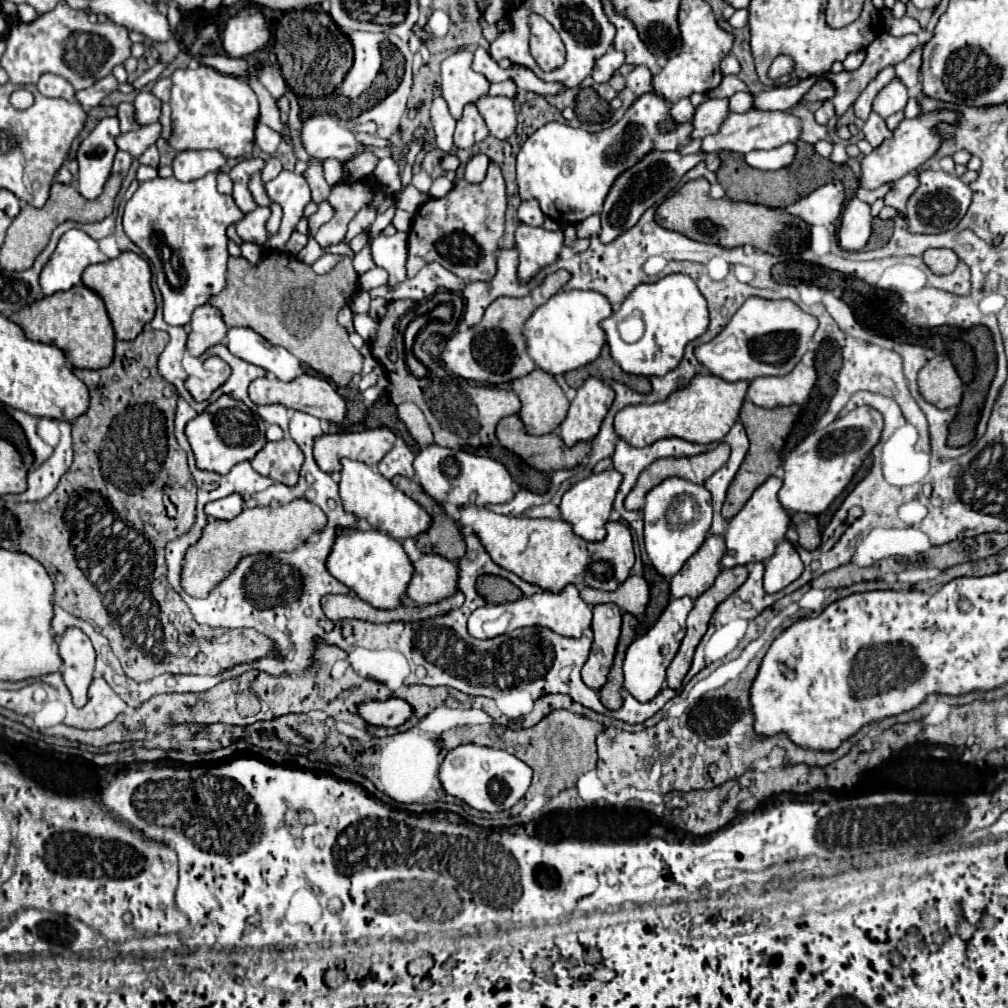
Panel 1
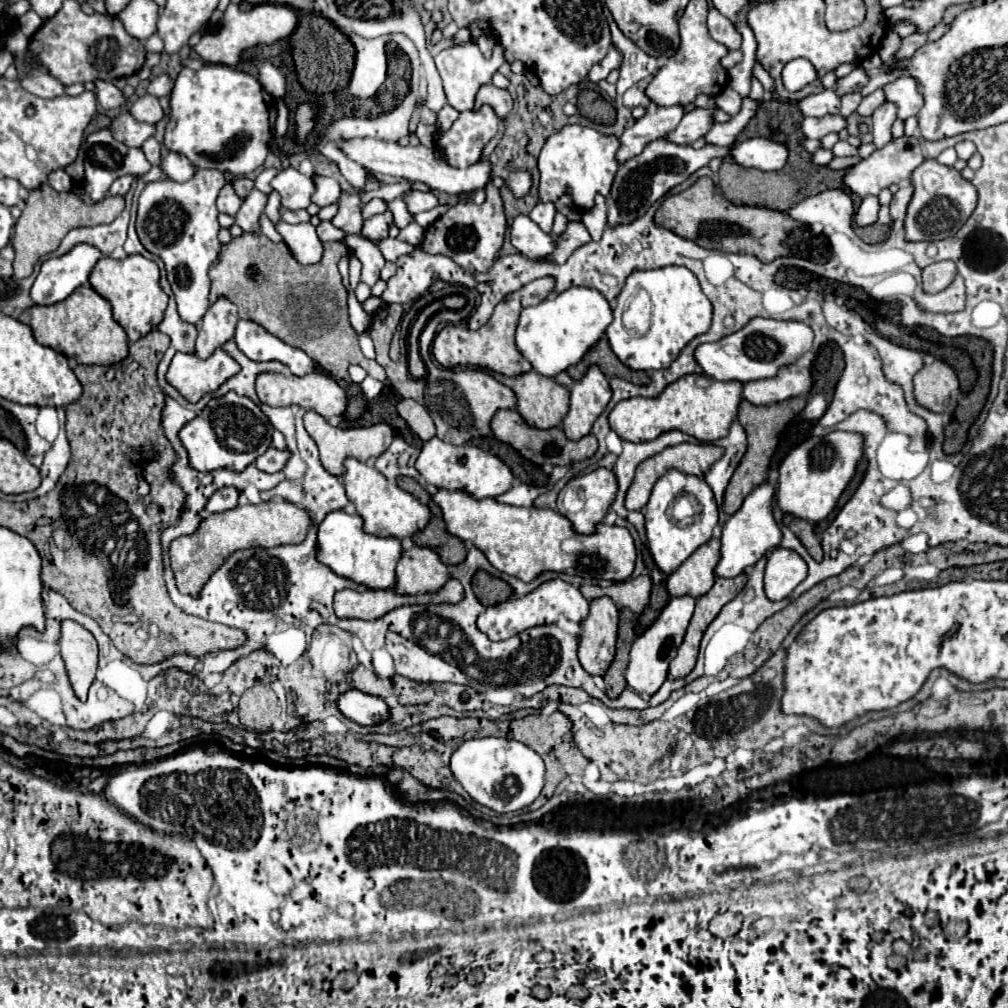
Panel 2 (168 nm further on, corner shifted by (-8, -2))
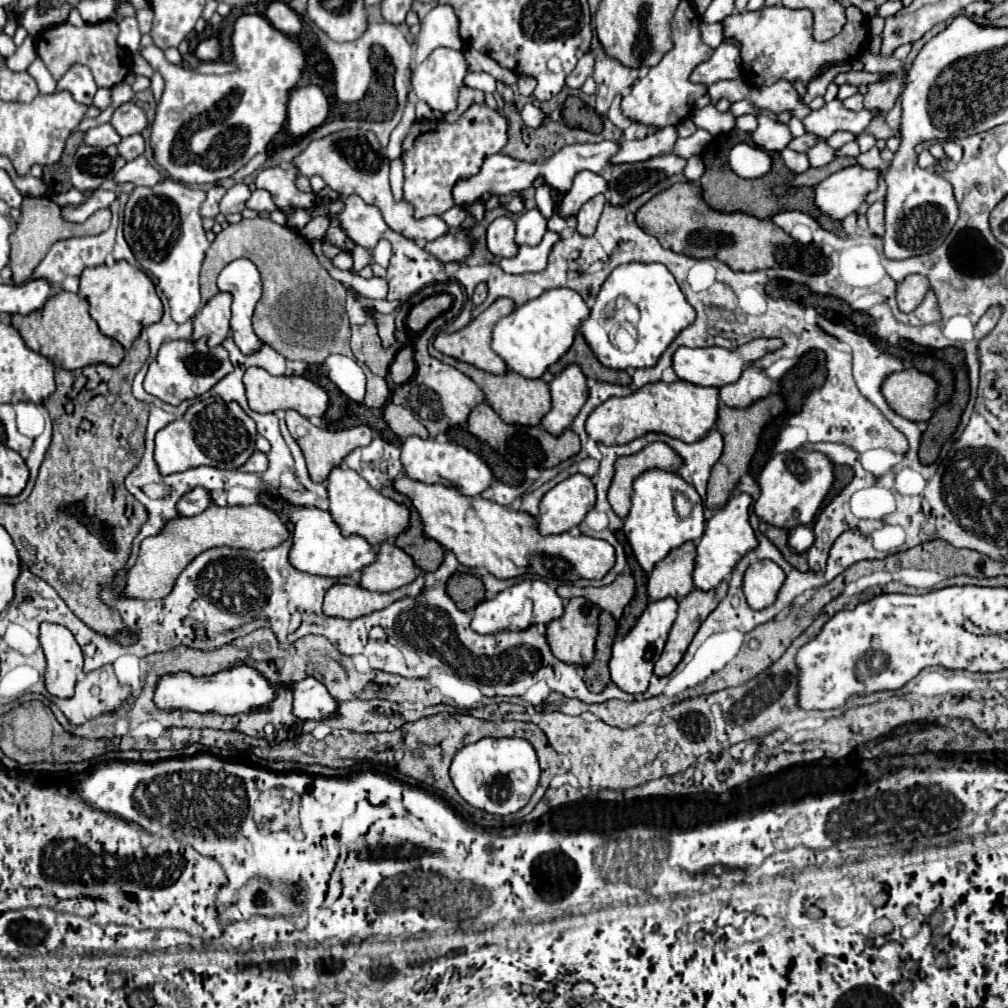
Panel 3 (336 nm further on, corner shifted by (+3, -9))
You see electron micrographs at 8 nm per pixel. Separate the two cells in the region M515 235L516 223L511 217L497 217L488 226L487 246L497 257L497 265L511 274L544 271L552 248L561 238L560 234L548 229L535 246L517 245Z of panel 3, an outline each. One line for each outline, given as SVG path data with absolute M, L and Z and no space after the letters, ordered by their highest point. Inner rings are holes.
M497 217L488 226L487 246L497 259L512 258L519 254L519 245L515 240L516 223L511 217Z
M546 230L538 245L519 246L519 254L512 258L497 260L497 265L505 273L521 274L544 271L552 248L559 242L561 236L556 231Z

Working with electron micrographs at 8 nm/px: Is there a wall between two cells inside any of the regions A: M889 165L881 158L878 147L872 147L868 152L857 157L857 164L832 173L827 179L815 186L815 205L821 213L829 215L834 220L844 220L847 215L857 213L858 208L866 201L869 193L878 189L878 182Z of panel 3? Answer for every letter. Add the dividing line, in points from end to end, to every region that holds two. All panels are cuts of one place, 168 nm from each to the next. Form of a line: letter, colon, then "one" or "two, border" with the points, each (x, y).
A: two, border (857, 164), (867, 168), (876, 168), (882, 174)

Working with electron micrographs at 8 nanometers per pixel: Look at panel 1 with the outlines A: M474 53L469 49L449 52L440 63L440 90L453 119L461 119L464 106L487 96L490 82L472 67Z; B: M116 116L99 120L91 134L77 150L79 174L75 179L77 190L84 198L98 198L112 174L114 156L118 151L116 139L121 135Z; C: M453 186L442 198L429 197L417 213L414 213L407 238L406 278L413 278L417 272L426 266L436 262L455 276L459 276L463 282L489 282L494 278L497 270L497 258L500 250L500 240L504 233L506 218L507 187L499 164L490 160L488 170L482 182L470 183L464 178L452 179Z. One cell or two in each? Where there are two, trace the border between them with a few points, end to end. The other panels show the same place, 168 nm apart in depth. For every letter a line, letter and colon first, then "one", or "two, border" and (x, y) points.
A: one
B: one
C: one

